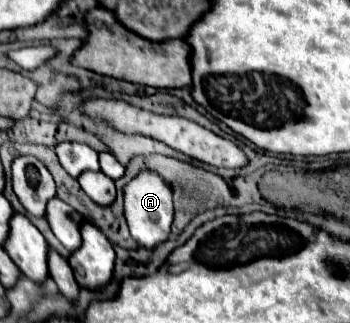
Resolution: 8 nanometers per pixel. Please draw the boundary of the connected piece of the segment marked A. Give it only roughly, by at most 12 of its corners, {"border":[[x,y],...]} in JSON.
{"border":[[141,170],[123,186],[125,220],[139,246],[169,238],[173,190]]}

